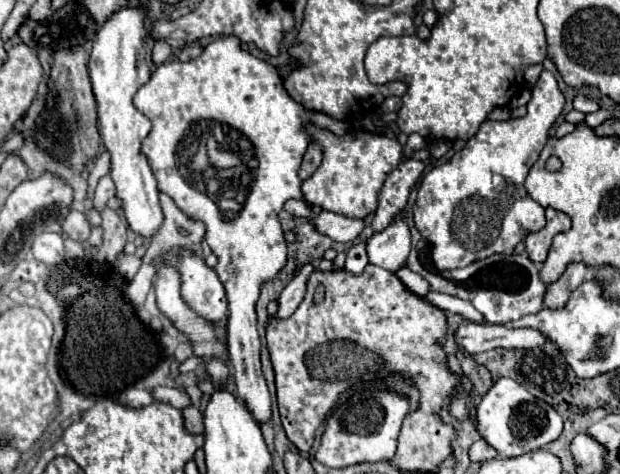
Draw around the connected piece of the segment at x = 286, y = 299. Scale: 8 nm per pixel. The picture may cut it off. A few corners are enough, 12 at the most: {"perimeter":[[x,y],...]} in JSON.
{"perimeter":[[305,264],[279,296],[277,318],[291,316],[305,298],[307,278],[315,272]]}

